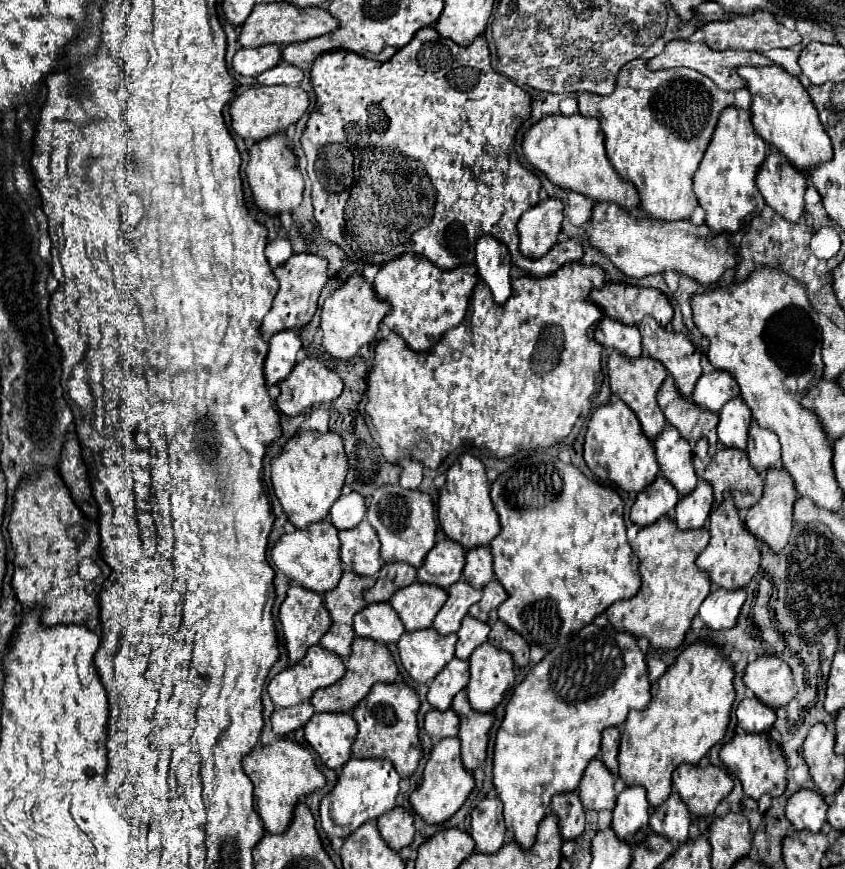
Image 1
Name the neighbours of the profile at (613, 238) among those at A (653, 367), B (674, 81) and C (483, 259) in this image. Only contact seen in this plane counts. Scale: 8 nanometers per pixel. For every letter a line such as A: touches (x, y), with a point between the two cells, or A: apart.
A: apart
B: touches (672, 221)
C: apart

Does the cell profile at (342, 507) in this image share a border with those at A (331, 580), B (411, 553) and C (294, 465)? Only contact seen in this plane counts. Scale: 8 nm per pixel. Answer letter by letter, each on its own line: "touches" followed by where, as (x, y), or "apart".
A: touches (332, 524)
B: touches (366, 508)
C: touches (332, 505)

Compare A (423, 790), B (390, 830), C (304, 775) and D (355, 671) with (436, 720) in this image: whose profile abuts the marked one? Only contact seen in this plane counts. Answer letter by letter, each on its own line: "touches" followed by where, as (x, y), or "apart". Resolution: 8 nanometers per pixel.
A: touches (446, 737)
B: apart
C: apart
D: apart

